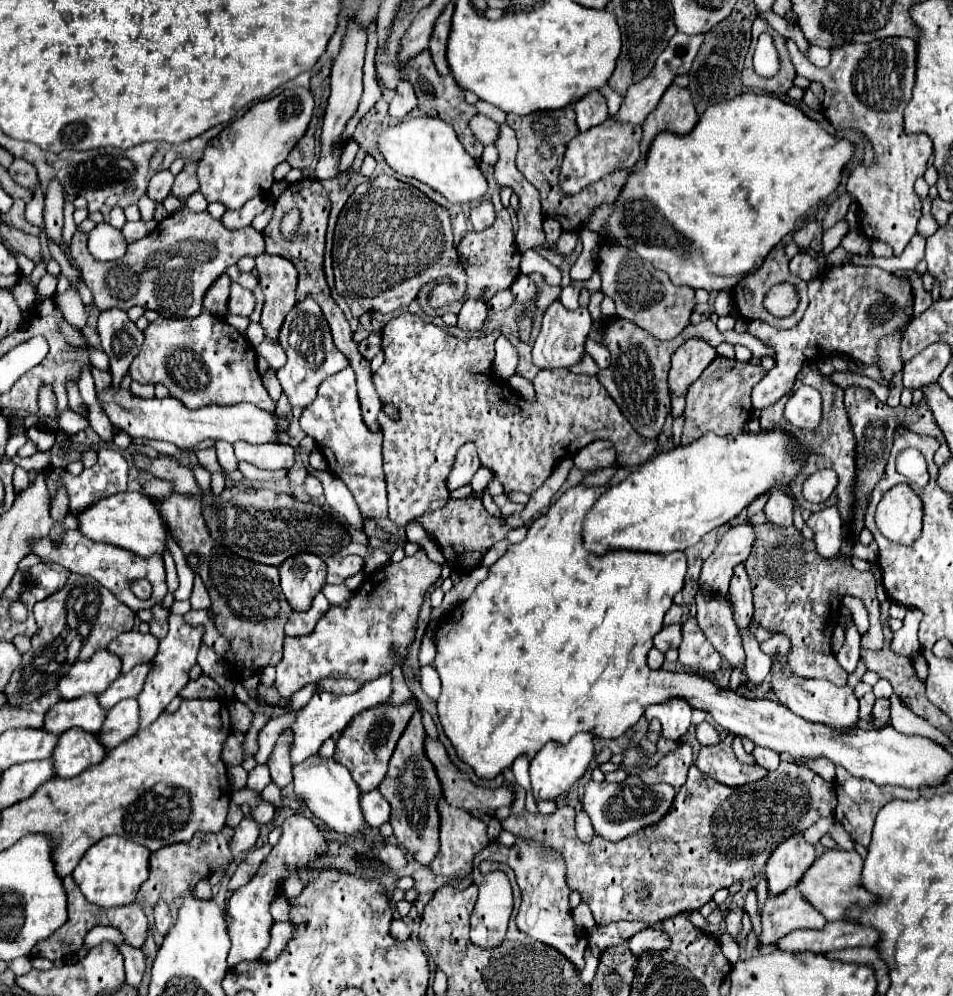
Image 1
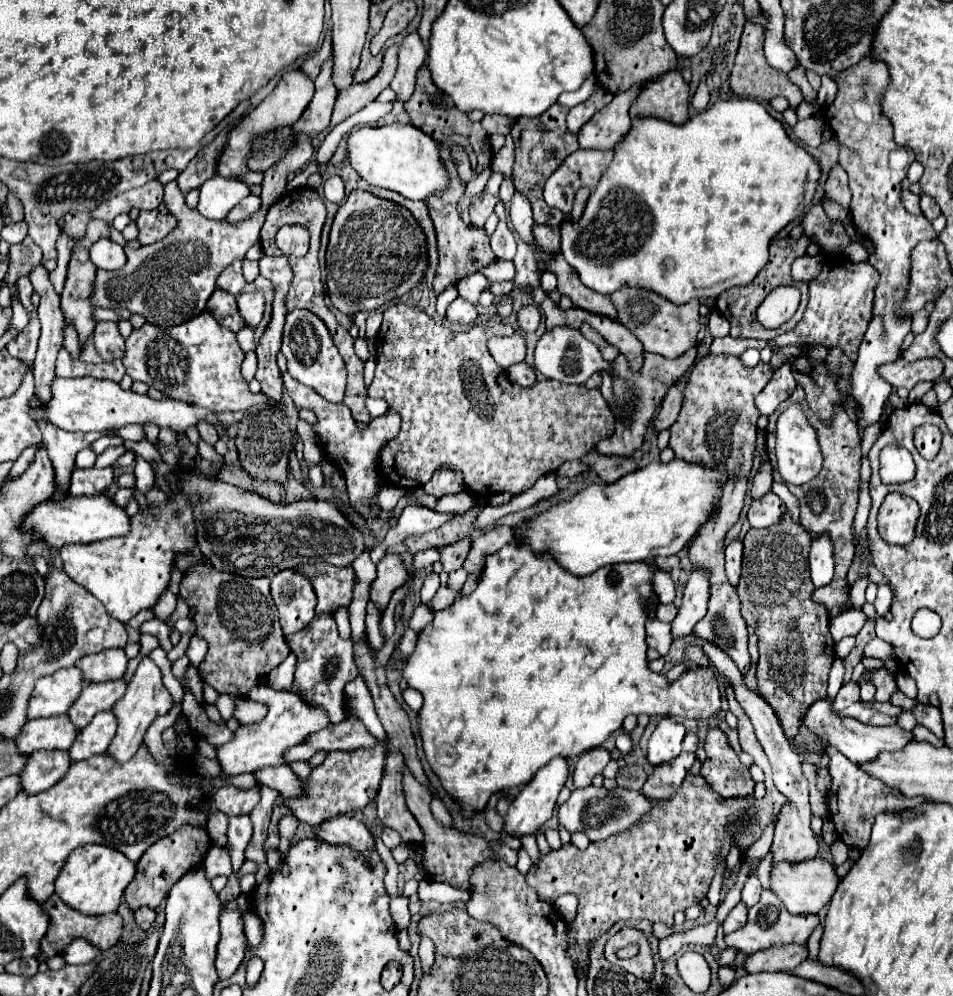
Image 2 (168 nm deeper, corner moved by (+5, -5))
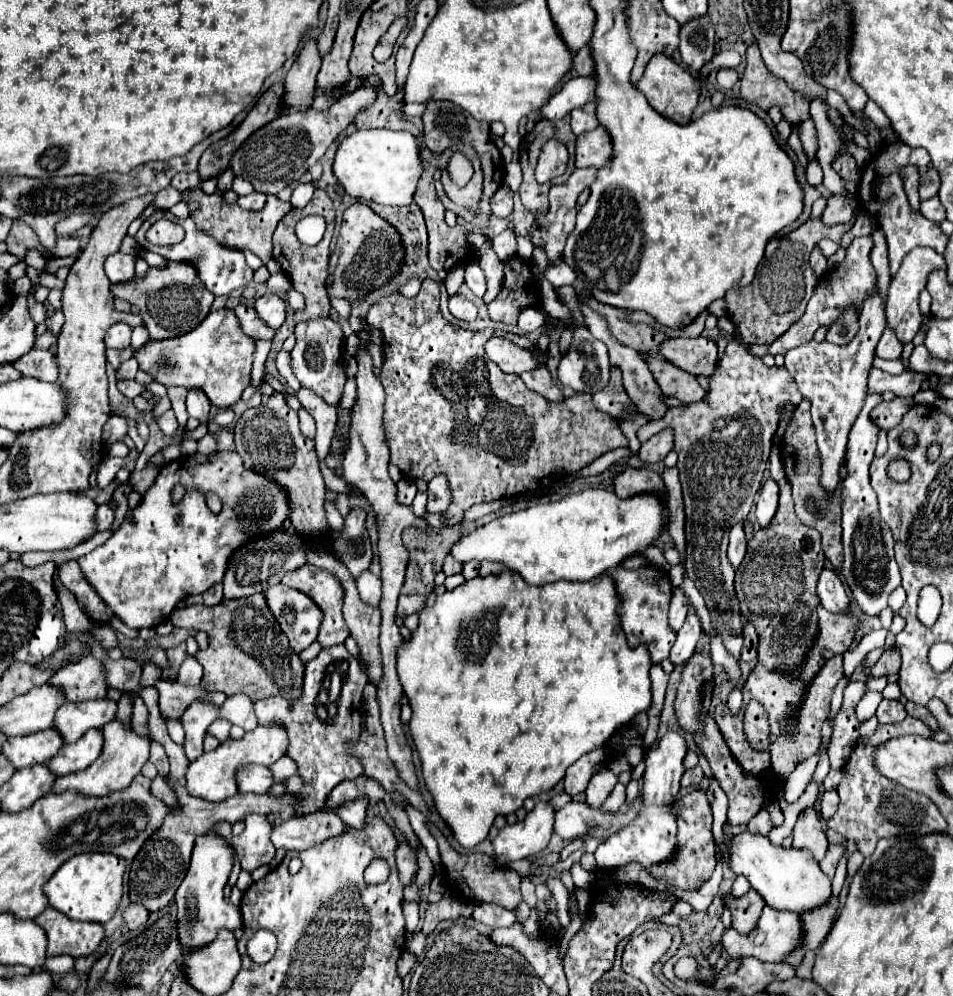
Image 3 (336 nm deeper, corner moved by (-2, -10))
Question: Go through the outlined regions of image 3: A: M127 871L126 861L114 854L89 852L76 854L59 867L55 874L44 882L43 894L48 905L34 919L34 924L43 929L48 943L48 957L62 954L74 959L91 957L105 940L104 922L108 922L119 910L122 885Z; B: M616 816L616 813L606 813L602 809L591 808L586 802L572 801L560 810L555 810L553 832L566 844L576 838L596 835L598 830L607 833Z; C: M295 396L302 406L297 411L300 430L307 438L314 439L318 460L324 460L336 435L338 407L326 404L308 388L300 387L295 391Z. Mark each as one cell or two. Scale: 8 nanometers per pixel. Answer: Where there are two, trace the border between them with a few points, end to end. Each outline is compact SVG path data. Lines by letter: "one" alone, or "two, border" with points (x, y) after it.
A: two, border (48, 906), (75, 920), (94, 921), (102, 925)
B: one
C: two, border (302, 407), (306, 409), (314, 420), (314, 438)

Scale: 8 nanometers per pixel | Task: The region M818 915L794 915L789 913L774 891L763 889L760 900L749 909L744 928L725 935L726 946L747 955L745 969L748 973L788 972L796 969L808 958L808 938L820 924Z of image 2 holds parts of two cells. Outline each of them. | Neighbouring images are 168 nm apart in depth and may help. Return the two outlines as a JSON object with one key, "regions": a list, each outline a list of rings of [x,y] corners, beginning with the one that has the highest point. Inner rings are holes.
{"regions":[[[[770,888],[763,889],[760,900],[749,909],[748,920],[744,928],[725,935],[725,943],[726,946],[744,952],[747,956],[771,948],[773,945],[806,944],[808,938],[812,935],[812,931],[821,923],[818,917],[818,915],[794,915],[789,913],[774,891],[771,891]]],[[[806,944],[773,945],[771,948],[749,955],[745,959],[745,969],[748,973],[788,972],[796,969],[807,958]]]]}

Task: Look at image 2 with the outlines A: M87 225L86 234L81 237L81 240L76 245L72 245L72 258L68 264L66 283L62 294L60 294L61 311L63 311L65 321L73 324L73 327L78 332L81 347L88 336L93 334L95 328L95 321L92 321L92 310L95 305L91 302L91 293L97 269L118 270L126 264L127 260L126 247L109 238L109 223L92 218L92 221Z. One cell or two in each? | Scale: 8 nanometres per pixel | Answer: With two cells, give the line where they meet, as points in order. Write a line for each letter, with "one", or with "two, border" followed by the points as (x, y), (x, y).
A: two, border (108, 238), (98, 238), (88, 249), (89, 258), (97, 268)

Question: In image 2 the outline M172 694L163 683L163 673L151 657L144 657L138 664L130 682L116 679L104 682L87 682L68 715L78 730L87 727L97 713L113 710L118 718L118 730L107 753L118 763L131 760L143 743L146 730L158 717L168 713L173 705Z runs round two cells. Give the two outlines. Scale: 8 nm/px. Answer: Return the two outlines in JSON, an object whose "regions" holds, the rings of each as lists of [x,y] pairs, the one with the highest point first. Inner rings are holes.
{"regions":[[[[149,656],[142,658],[134,676],[127,684],[126,694],[112,707],[116,718],[118,718],[118,730],[116,730],[116,736],[113,737],[112,744],[107,749],[107,753],[118,763],[131,760],[141,743],[143,743],[148,727],[158,717],[168,713],[174,703],[172,694],[164,686],[163,673],[160,667]]],[[[123,679],[104,682],[87,682],[68,715],[78,730],[87,727],[97,713],[112,710],[126,694],[128,684]]]]}

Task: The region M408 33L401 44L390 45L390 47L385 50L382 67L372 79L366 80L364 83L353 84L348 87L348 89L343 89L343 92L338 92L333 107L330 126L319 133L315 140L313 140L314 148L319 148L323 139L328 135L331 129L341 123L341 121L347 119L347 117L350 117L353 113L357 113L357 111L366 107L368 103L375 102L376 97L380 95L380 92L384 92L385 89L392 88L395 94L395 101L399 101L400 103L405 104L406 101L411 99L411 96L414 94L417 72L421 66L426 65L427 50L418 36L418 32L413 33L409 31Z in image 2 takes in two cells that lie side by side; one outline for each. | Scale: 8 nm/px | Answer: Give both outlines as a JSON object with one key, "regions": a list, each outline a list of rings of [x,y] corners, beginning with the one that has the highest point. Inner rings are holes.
{"regions":[[[[409,31],[400,44],[398,68],[389,88],[393,89],[395,101],[406,103],[414,94],[417,72],[426,65],[427,50],[418,32]]],[[[396,44],[390,45],[385,50],[382,67],[372,79],[366,80],[364,83],[353,84],[348,89],[343,89],[343,92],[338,92],[330,126],[319,133],[313,140],[314,148],[319,148],[328,132],[341,121],[344,121],[353,113],[357,113],[357,111],[366,107],[368,103],[375,102],[380,92],[384,92],[385,89],[389,88],[398,68],[399,48],[400,44]]]]}

